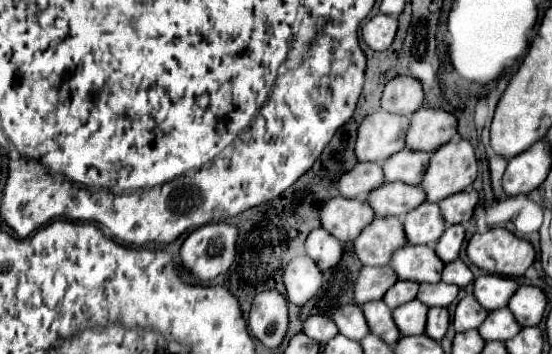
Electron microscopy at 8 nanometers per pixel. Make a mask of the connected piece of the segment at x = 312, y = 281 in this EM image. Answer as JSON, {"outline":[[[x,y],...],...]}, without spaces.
{"outline":[[[295,257],[283,269],[283,287],[287,301],[295,305],[305,305],[317,289],[323,285],[321,271],[309,257]]]}

